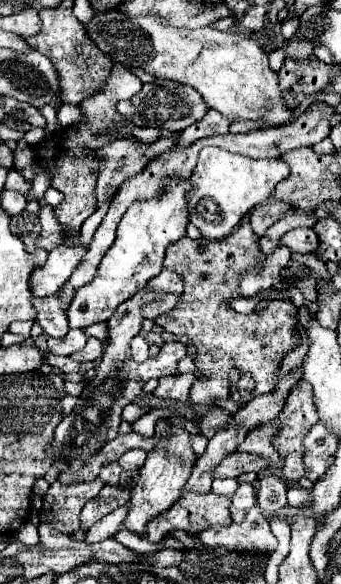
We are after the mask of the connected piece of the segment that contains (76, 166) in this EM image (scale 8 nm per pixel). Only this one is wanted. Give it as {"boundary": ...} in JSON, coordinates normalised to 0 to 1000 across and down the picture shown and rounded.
{"boundary":[[[337,111],[331,128],[320,132],[320,149],[308,149],[308,156],[296,163],[279,163],[273,170],[249,170],[249,176],[232,180],[238,204],[196,221],[167,224],[161,238],[132,235],[126,245],[97,248],[97,259],[103,259],[97,283],[56,293],[79,313],[97,310],[109,283],[120,283],[138,293],[138,300],[150,307],[150,320],[185,330],[185,344],[155,361],[161,361],[161,372],[167,372],[185,399],[202,406],[226,402],[238,396],[243,378],[261,368],[273,368],[273,361],[279,361],[273,327],[279,327],[279,310],[284,310],[284,293],[290,293],[290,255],[337,245],[343,238],[378,238],[378,241],[413,248],[413,241],[396,231],[343,224],[343,217],[367,214],[367,204],[337,187],[343,173],[381,170],[413,154],[413,149],[419,149],[419,142],[408,139],[408,132],[396,132],[378,118]]]}

